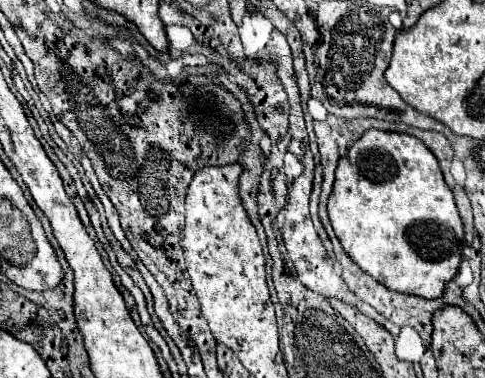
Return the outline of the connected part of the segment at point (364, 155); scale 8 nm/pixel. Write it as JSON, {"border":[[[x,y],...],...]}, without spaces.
{"border":[[[378,129],[366,131],[338,163],[334,189],[328,199],[328,215],[348,257],[392,291],[438,299],[444,295],[444,285],[458,273],[464,247],[464,225],[438,159],[412,135]]]}

